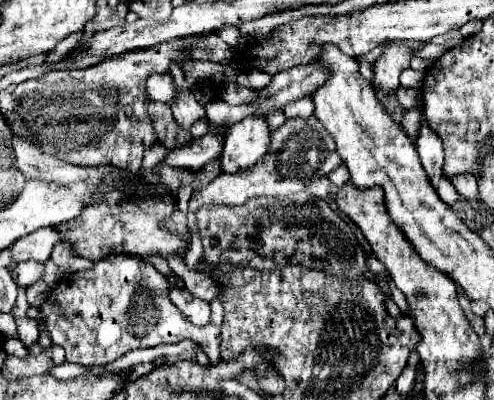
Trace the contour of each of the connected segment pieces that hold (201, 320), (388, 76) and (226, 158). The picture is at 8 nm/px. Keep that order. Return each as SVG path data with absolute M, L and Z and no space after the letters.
M166 278L170 284L170 292L168 298L172 300L172 304L176 304L176 308L196 326L206 326L210 322L210 304L192 296L188 290L180 290L176 288L176 280L174 278Z
M402 44L386 46L376 62L376 68L374 68L374 84L380 86L382 90L394 94L394 90L400 86L398 76L402 74L404 68L410 68L414 50L416 48L402 46Z
M248 116L228 128L220 156L220 170L238 172L240 168L250 168L266 154L268 146L270 130L266 120L260 116Z

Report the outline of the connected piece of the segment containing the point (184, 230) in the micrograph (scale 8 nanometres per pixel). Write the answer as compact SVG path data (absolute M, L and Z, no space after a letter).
M176 206L174 208L174 214L164 222L164 224L168 224L168 228L172 228L174 232L178 232L178 236L184 236L184 238L188 238L188 226L186 226L186 214L184 212L180 212L180 208Z

